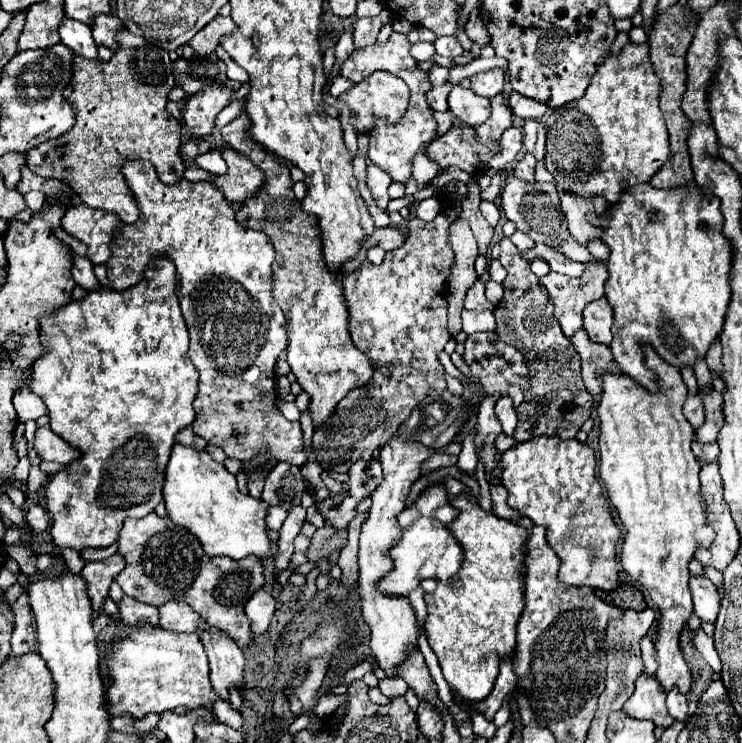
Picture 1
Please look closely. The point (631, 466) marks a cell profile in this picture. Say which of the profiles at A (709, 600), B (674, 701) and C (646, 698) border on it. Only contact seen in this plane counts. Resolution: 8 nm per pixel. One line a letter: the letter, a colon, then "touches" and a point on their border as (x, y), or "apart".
A: touches (690, 594)
B: touches (678, 690)
C: touches (659, 681)

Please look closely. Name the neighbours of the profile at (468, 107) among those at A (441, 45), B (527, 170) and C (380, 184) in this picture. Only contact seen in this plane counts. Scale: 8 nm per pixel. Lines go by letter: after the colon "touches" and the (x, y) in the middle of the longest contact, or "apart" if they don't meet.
A: apart
B: apart
C: apart

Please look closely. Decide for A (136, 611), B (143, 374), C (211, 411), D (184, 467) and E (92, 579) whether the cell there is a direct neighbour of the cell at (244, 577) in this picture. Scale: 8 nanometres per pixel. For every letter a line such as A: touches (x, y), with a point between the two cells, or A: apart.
A: touches (140, 601)
B: touches (131, 518)
C: apart
D: touches (202, 547)
E: touches (124, 565)

